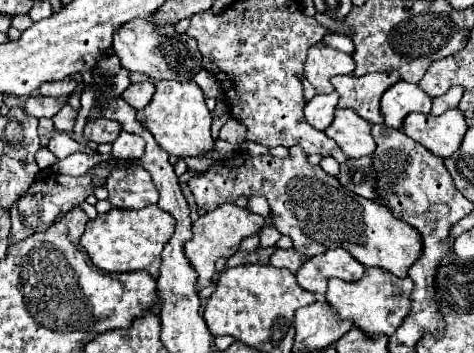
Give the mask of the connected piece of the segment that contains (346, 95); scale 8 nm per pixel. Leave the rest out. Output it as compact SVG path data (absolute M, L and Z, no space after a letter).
M398 71L368 73L362 77L338 75L332 79L332 85L340 95L338 109L350 107L362 119L366 119L370 123L384 123L384 119L380 115L380 97L388 87L392 87L400 79L402 77Z

